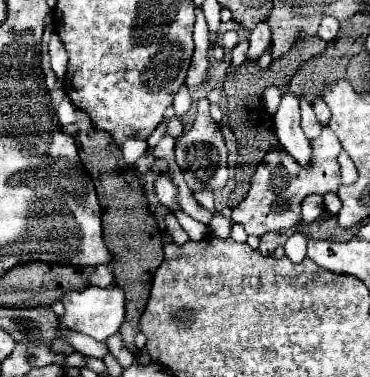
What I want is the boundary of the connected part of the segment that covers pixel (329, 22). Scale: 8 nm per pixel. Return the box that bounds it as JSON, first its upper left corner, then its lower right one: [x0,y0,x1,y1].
[318,16,338,42]

